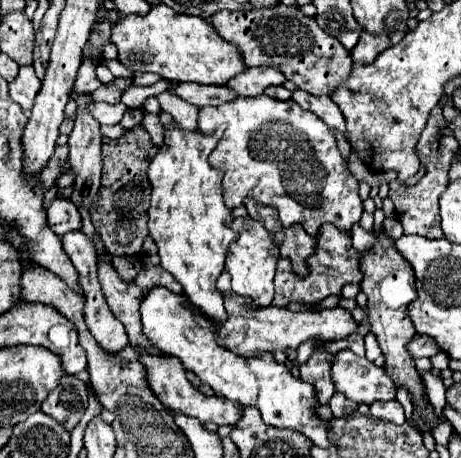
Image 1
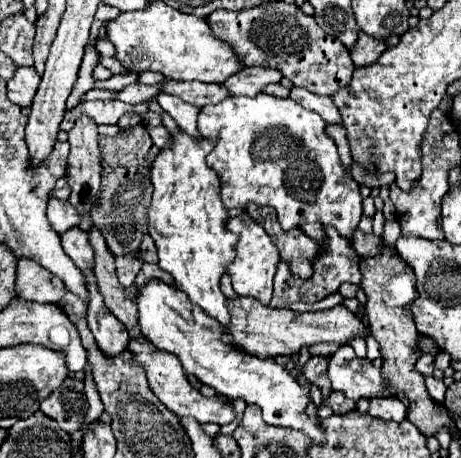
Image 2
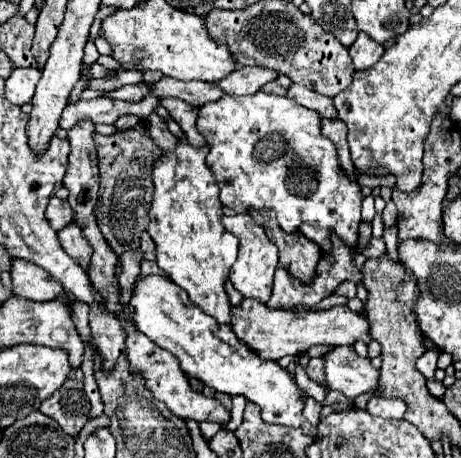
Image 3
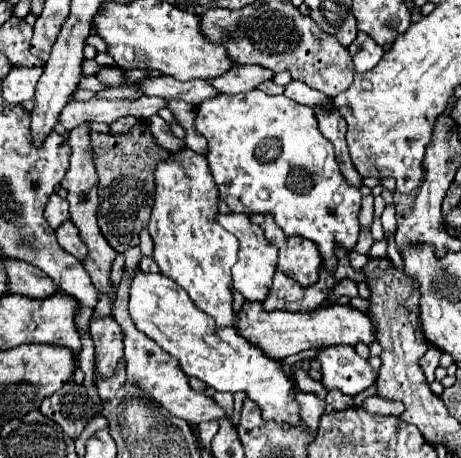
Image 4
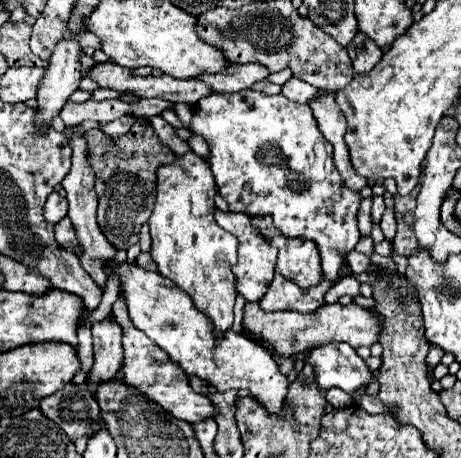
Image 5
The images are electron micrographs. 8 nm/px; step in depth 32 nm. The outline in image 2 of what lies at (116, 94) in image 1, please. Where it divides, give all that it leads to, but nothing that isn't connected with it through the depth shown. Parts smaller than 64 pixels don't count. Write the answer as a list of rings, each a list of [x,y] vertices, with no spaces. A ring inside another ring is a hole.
[[[90,90],[84,94],[84,100],[116,100],[114,90]]]

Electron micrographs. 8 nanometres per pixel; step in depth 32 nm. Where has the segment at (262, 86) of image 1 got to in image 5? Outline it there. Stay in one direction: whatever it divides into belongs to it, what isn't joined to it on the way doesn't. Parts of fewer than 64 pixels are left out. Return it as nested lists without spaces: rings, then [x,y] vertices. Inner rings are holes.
[[[230,64],[224,72],[218,72],[218,76],[200,76],[200,80],[204,80],[214,92],[234,94],[252,88],[252,84],[266,80],[268,76],[268,68],[260,64]]]

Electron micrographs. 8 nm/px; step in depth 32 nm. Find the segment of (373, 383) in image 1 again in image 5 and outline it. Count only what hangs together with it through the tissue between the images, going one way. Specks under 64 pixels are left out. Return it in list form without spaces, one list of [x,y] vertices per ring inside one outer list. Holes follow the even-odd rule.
[[[344,342],[312,348],[308,364],[314,366],[318,374],[316,380],[324,390],[330,390],[334,386],[352,394],[368,386],[374,378],[368,364],[356,354],[352,346]]]

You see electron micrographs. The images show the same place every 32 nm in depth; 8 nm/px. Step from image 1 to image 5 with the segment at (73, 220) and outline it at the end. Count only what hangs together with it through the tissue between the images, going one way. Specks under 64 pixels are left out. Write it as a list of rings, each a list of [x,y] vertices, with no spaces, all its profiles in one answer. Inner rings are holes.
[[[52,192],[46,200],[46,206],[44,206],[44,218],[50,224],[58,224],[66,214],[68,214],[66,198],[62,198],[58,192]]]

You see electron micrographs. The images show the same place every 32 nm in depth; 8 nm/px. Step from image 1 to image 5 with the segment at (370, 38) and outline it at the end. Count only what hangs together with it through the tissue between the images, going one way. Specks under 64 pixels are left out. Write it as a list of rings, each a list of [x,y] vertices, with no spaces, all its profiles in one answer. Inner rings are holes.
[[[362,32],[356,34],[356,38],[352,40],[352,44],[346,46],[346,50],[348,50],[354,70],[358,74],[368,72],[382,58],[382,50],[376,44],[372,44],[372,40],[368,40],[368,36],[364,36]]]

